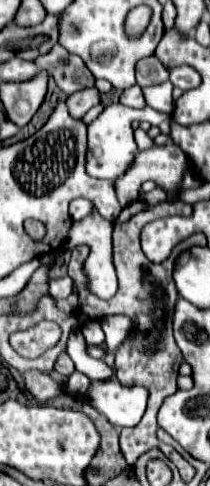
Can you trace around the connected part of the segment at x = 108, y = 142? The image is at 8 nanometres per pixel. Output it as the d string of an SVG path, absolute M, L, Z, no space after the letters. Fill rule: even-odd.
M109 104L103 114L89 124L89 152L87 152L87 174L91 174L93 178L107 178L107 180L117 180L119 176L123 176L123 172L127 172L127 168L131 166L131 160L135 160L135 154L139 152L135 138L133 138L133 126L131 122L141 122L141 120L161 120L161 130L167 128L167 124L171 122L169 116L163 116L163 112L155 112L153 108L145 106L143 110L135 110L135 108L127 108L123 104Z

